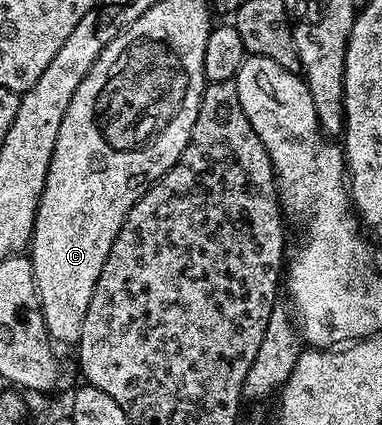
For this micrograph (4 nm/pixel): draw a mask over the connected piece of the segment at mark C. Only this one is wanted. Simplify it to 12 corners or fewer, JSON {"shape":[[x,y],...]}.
{"shape":[[173,55],[136,157],[79,94],[58,129],[30,244],[53,340],[79,340],[130,209],[179,161],[206,86]]}

